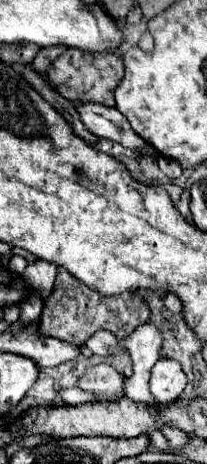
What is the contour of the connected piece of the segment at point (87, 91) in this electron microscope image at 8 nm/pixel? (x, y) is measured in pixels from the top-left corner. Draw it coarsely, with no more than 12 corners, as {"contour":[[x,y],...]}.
{"contour":[[67,48],[45,74],[71,102],[115,106],[117,54]]}

